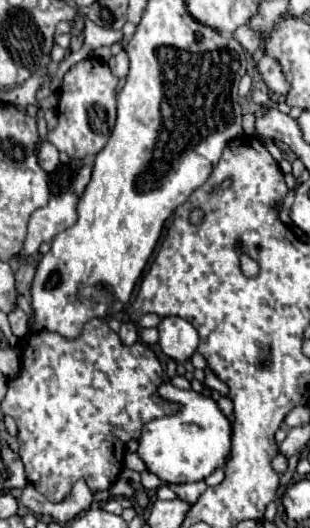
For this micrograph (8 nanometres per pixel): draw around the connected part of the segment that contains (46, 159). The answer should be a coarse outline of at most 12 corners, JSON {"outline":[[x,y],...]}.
{"outline":[[39,119],[39,165],[47,173],[59,165],[57,147],[47,141],[45,121]]}

